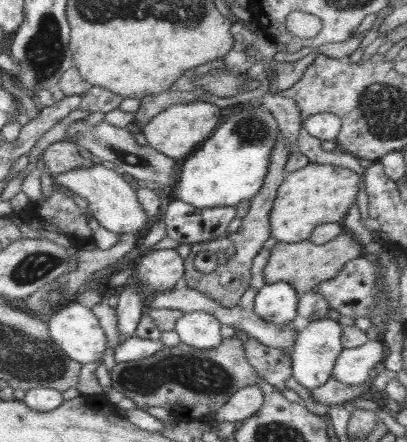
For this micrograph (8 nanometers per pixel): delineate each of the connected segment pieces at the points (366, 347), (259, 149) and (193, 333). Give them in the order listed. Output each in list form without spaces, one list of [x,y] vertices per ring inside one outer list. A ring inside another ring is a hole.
[[[382,339],[368,340],[365,344],[350,349],[343,348],[342,351],[340,351],[340,355],[336,357],[336,363],[334,363],[334,369],[332,369],[332,376],[334,376],[338,382],[342,382],[342,384],[352,384],[352,386],[364,384],[364,382],[372,380],[368,373],[378,362],[382,363],[387,354],[388,351]]]
[[[264,106],[244,108],[238,113],[230,115],[222,122],[218,129],[212,133],[201,145],[180,161],[178,168],[178,182],[174,182],[172,194],[167,192],[168,199],[182,200],[195,208],[210,208],[230,206],[236,208],[241,202],[251,202],[256,194],[261,192],[262,186],[268,176],[270,168],[270,154],[280,134],[278,121]]]
[[[206,311],[185,312],[175,323],[180,341],[196,349],[214,349],[222,342],[221,322]]]

